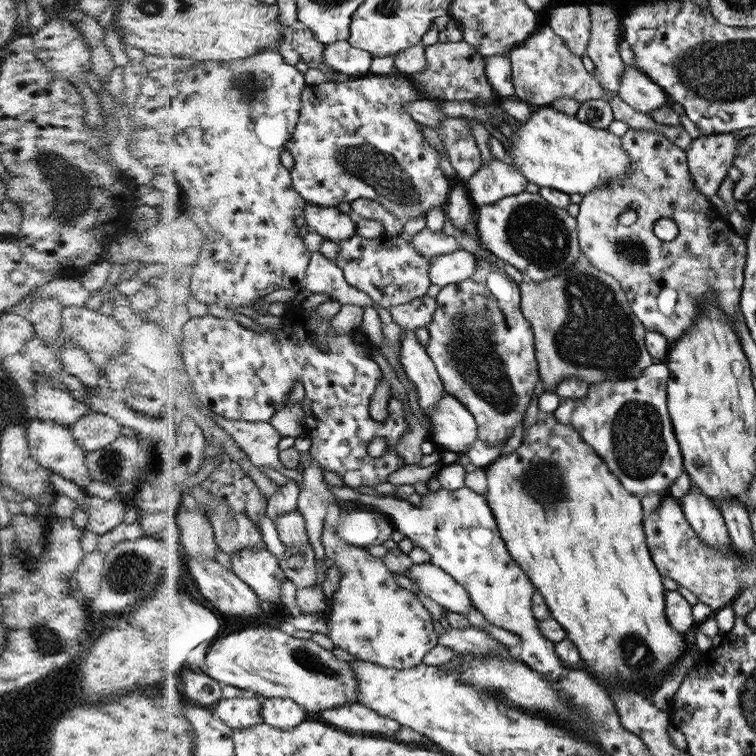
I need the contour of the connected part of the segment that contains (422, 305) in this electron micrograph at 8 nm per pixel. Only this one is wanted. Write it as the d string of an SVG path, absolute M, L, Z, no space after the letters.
M427 294L420 298L413 298L410 304L402 304L396 308L390 308L391 315L396 324L404 330L426 328L433 320L437 300Z

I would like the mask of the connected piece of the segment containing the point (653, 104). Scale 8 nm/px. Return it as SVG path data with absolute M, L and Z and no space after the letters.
M626 65L624 69L624 78L618 94L633 109L646 114L656 111L668 100L664 88L654 83L642 69L632 65Z

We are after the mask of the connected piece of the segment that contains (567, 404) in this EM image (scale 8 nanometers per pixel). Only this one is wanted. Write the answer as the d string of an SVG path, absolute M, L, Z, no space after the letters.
M666 361L652 364L643 375L635 379L592 383L582 399L561 398L559 406L551 413L560 423L572 425L580 432L582 439L592 445L592 449L607 462L609 469L619 477L624 487L640 498L654 493L667 496L670 486L685 468L683 451L674 434L672 419L668 413L666 392L668 378L670 378L670 371Z

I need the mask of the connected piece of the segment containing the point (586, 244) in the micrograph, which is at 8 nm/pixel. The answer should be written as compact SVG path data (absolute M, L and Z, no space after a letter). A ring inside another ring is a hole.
M629 128L621 136L628 158L632 160L630 173L621 180L602 184L599 188L584 195L578 214L579 245L582 254L594 267L616 277L627 293L634 314L643 322L647 332L660 332L670 345L695 324L702 307L708 307L712 301L726 309L736 320L740 310L740 298L743 292L744 265L747 264L747 242L738 238L730 222L723 218L704 194L699 192L692 179L687 152L660 131L646 131ZM634 211L638 220L631 226L621 226L620 215ZM660 218L672 218L679 226L676 240L663 242L654 234L656 222Z

